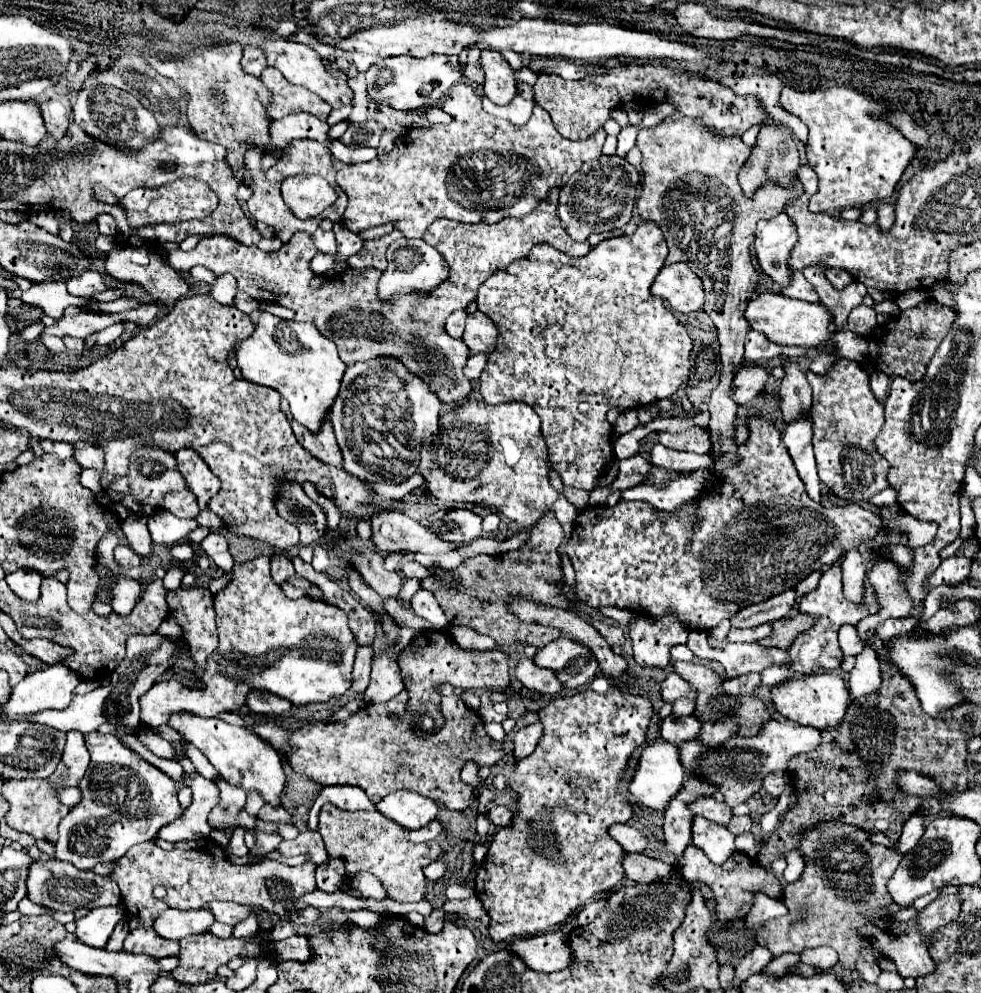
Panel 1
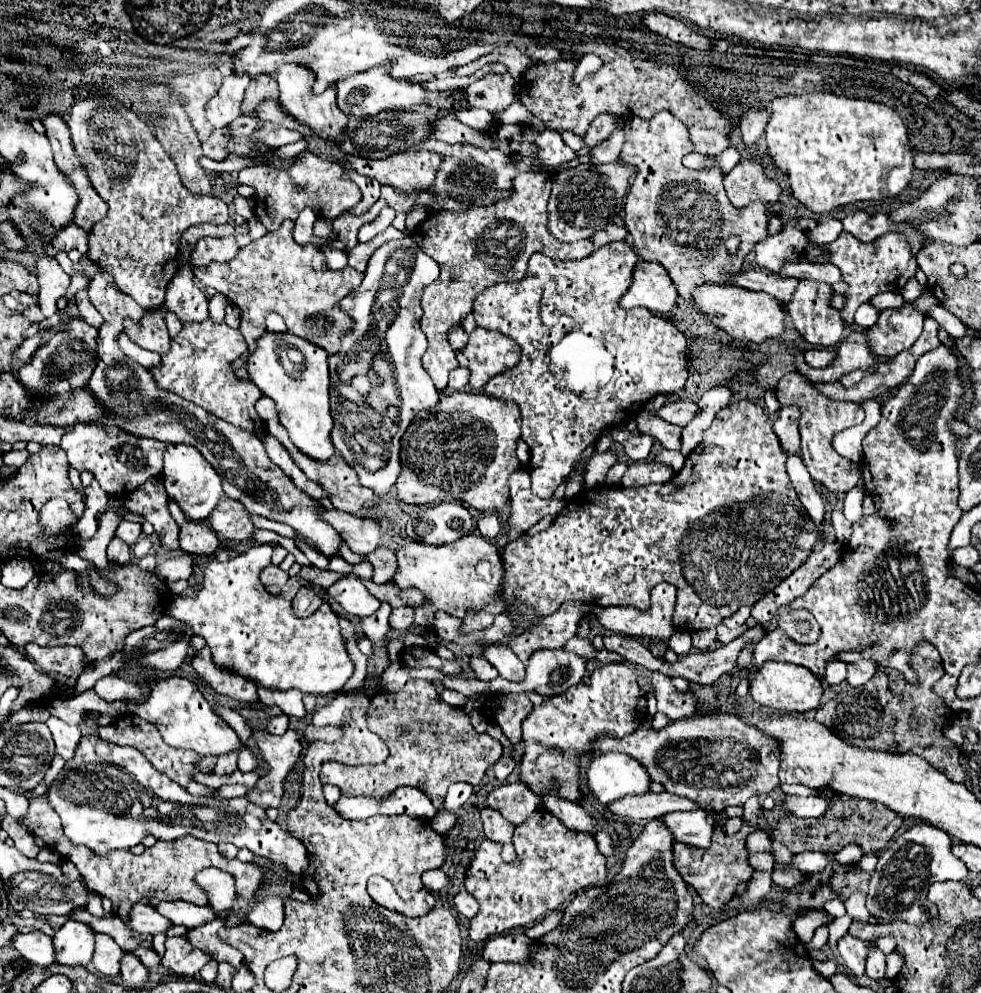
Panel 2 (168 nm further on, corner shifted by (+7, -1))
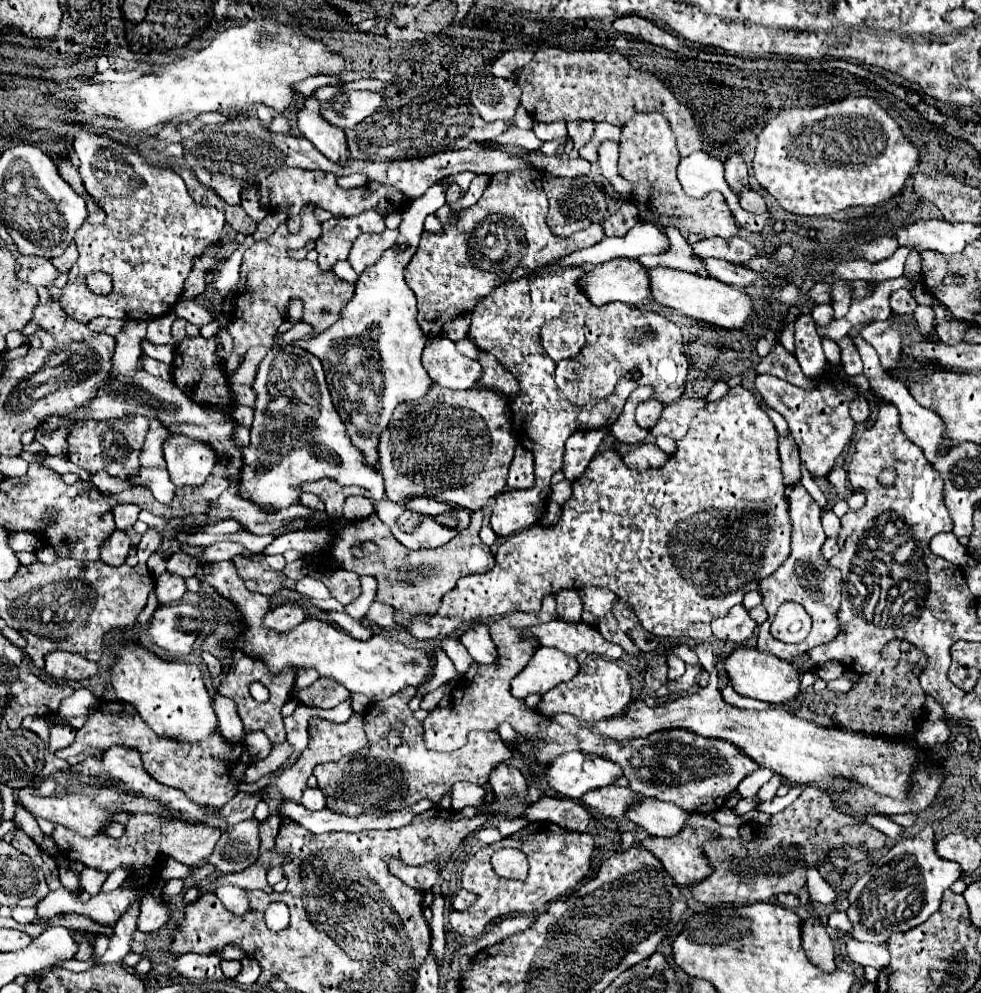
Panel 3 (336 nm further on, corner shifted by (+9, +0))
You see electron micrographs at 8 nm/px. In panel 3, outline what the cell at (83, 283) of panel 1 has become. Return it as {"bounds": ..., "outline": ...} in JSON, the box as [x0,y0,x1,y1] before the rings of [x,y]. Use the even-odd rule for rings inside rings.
{"bounds":[16,256,58,286],"outline":[[[18,256],[16,262],[16,278],[32,286],[50,286],[58,278],[58,270],[44,256]]]}

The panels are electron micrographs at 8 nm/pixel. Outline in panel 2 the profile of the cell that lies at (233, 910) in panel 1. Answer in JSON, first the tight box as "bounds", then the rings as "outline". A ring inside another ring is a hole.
{"bounds":[156,901,218,927],"outline":[[[172,901],[166,905],[156,907],[164,917],[170,917],[174,925],[186,925],[186,927],[200,927],[206,925],[208,921],[214,921],[218,913],[212,907],[200,907],[188,901]]]}

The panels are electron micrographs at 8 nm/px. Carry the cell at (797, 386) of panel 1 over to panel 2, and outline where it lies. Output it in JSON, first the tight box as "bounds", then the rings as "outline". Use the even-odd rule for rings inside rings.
{"bounds":[774,405,800,453],"outline":[[[782,405],[774,419],[774,433],[778,435],[786,453],[800,451],[798,421],[800,421],[800,409],[796,405]]]}

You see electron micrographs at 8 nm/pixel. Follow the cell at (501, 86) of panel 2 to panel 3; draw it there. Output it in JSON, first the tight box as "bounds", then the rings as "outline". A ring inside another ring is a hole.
{"bounds":[470,76,520,122],"outline":[[[484,76],[472,90],[470,102],[486,122],[512,122],[520,106],[520,88],[514,80]]]}

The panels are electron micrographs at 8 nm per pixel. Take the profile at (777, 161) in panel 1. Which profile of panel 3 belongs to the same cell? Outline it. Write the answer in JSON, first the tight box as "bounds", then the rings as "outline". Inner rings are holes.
{"bounds":[740,188,766,214],"outline":[[[750,188],[742,190],[742,194],[740,194],[740,206],[742,206],[746,212],[752,212],[752,214],[764,214],[764,212],[766,212],[766,202],[764,202],[764,198],[762,198],[758,192],[752,192]]]}

